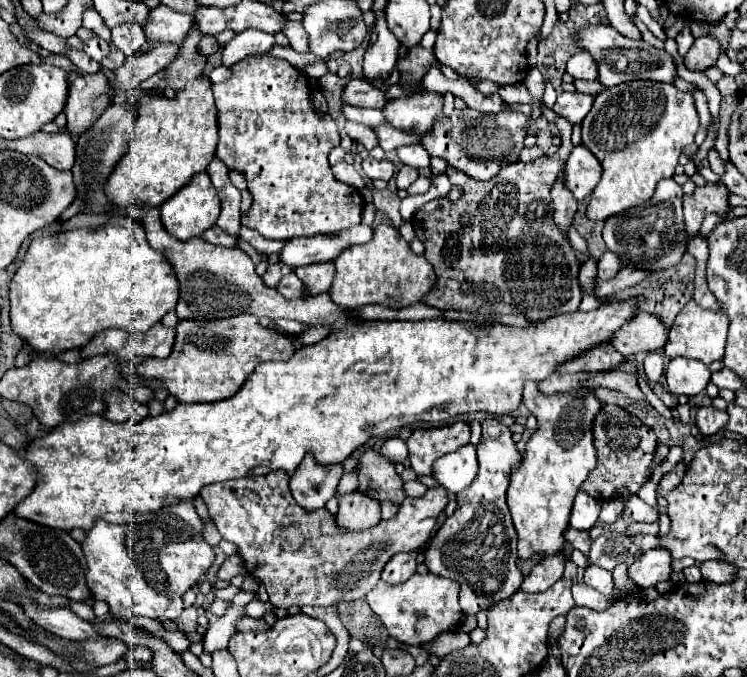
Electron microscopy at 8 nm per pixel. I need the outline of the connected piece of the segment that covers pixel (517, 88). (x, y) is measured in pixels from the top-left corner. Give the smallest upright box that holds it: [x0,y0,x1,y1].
[498,83,533,105]

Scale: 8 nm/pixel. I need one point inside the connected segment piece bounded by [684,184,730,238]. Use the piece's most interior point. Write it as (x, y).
(713, 198)

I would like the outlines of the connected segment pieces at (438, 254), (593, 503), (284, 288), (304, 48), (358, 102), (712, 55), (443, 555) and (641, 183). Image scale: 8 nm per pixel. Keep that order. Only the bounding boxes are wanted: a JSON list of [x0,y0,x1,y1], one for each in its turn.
[[412,107,582,320],[570,492,600,530],[276,272,304,300],[282,20,308,52],[344,80,388,108],[684,34,720,72],[426,418,522,614],[582,80,700,220]]

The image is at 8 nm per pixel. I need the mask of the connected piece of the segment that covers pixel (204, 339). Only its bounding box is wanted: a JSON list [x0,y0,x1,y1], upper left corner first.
[138,316,294,404]

